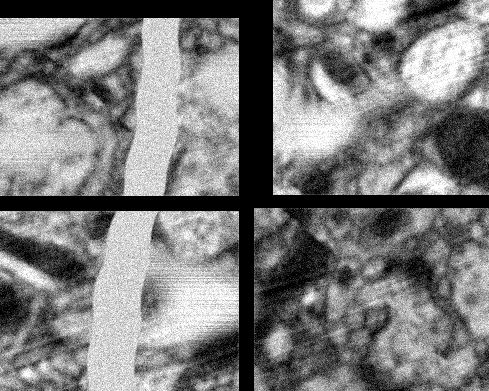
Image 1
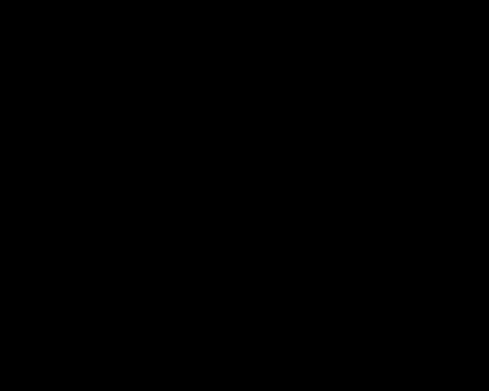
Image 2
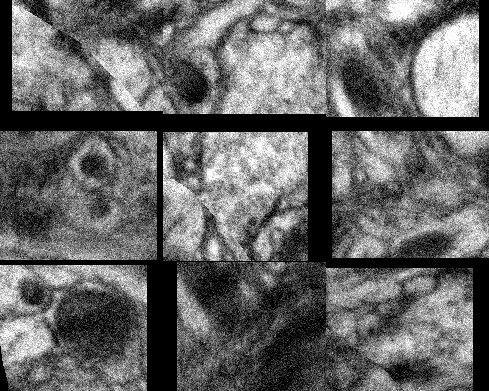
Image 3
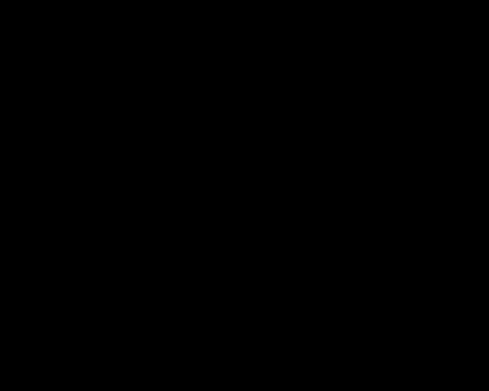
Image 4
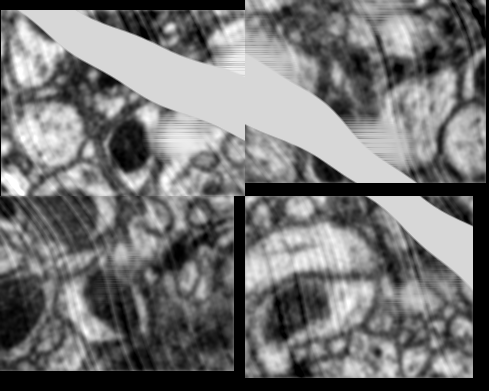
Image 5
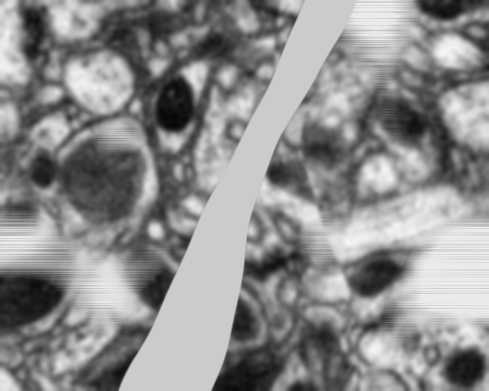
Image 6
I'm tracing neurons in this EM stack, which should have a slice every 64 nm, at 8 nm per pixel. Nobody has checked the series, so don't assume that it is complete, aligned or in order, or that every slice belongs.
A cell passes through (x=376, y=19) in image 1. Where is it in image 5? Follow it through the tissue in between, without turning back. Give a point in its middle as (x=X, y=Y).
(x=412, y=36)

